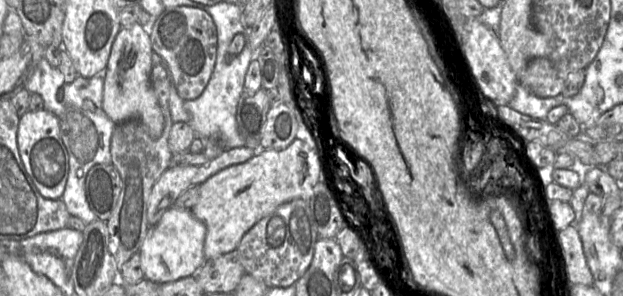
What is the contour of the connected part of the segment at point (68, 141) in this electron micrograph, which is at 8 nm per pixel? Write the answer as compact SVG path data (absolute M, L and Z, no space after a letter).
M43 57L25 85L30 94L36 93L42 97L44 109L53 113L59 120L61 139L69 155L69 174L61 199L69 214L82 219L86 224L96 220L86 200L86 177L92 166L112 164L110 142L117 126L102 108L104 76L105 70L102 70L91 78L78 75L72 83L67 83L58 67L51 67Z

